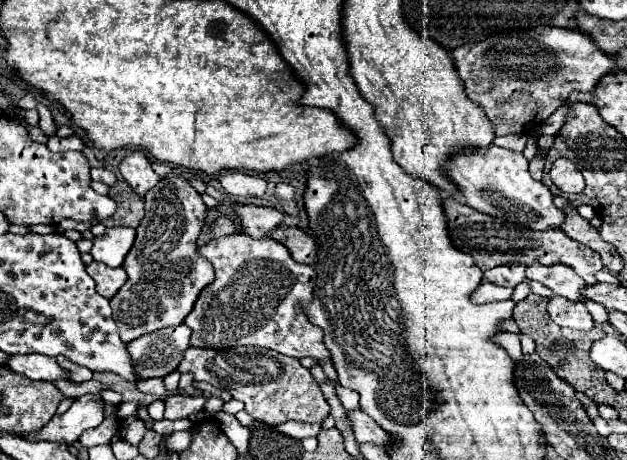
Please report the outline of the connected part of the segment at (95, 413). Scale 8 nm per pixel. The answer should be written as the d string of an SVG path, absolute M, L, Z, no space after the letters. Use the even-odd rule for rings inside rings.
M85 395L69 407L65 415L55 415L37 435L25 435L27 441L65 441L73 443L83 431L93 429L105 417L105 401L97 395Z

